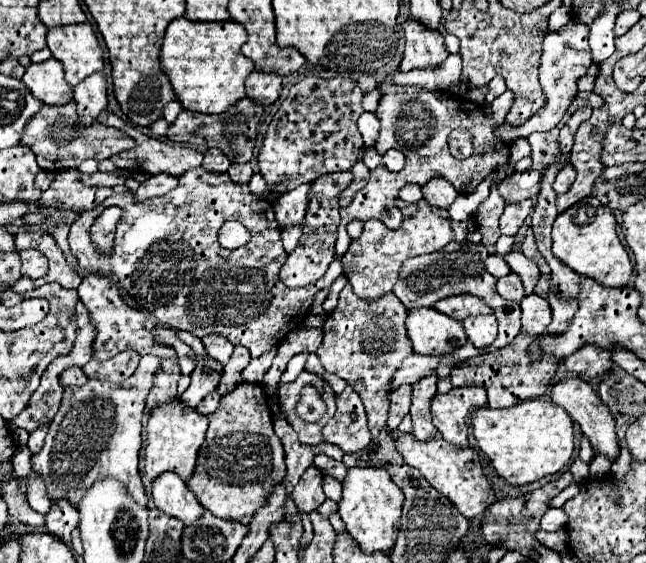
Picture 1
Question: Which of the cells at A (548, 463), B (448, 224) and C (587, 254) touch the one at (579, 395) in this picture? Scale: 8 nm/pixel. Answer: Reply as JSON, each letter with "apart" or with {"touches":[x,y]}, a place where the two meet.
{"A":{"touches":[564,409]},"B":"apart","C":"apart"}

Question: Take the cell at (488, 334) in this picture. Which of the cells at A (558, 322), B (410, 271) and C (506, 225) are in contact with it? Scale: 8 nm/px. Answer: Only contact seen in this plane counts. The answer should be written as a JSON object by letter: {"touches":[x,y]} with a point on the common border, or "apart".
{"A":"apart","B":{"touches":[497,329]},"C":"apart"}

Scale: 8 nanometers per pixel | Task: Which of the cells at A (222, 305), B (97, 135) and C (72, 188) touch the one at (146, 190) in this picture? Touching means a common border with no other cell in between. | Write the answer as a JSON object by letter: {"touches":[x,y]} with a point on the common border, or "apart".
{"A":{"touches":[156,196]},"B":"apart","C":"apart"}

